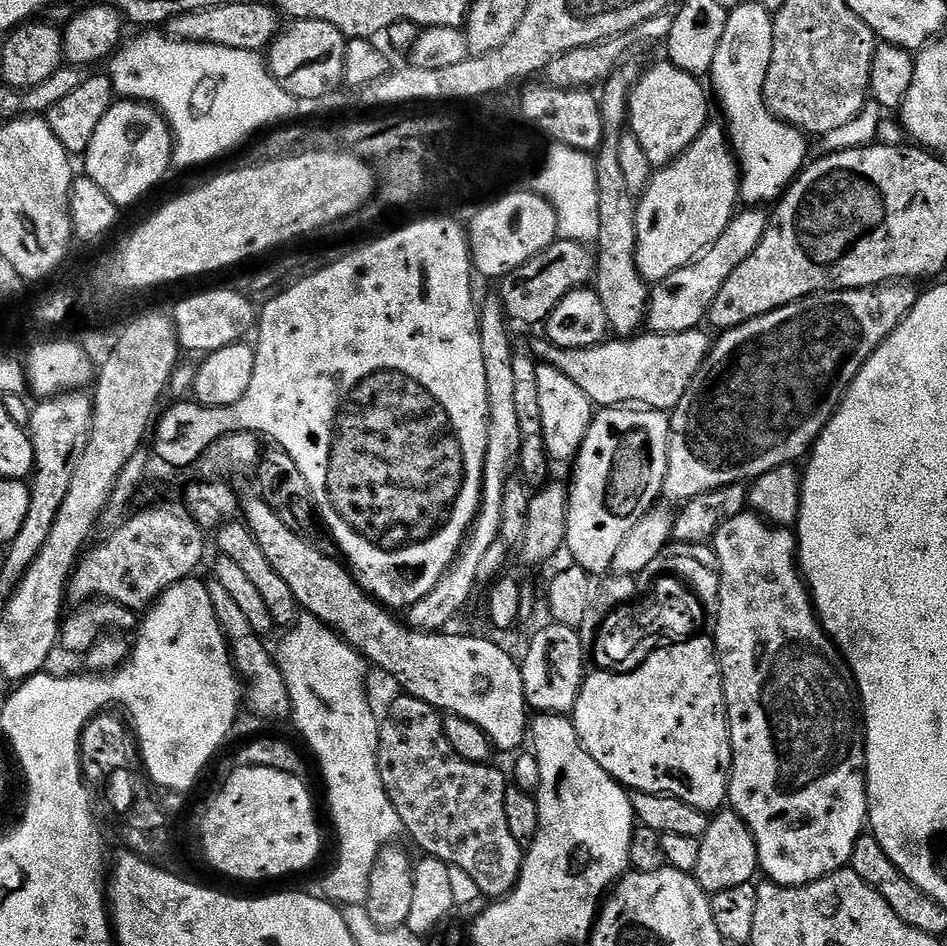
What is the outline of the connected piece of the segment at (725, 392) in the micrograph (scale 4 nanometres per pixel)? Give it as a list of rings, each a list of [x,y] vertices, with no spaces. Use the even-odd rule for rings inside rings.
[[[893,282],[874,288],[846,288],[843,292],[822,292],[818,296],[807,296],[805,300],[799,300],[793,304],[782,306],[773,312],[767,312],[764,316],[755,316],[742,326],[730,328],[719,333],[717,339],[708,353],[707,361],[698,377],[698,382],[693,383],[688,389],[682,402],[670,413],[670,427],[668,430],[668,469],[664,479],[663,495],[672,500],[687,502],[696,496],[705,496],[708,492],[717,492],[719,488],[725,488],[731,484],[751,482],[756,477],[766,474],[783,464],[800,462],[809,455],[810,449],[820,436],[832,415],[836,413],[836,407],[844,399],[848,388],[854,382],[854,378],[862,370],[862,366],[882,346],[882,342],[902,321],[910,314],[910,310],[916,305],[918,299],[917,285],[912,282]]]

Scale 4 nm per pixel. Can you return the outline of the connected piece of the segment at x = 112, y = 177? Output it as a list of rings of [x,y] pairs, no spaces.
[[[117,99],[106,118],[98,122],[94,138],[82,157],[83,171],[117,206],[140,200],[170,168],[173,139],[170,129],[155,108],[144,102]]]

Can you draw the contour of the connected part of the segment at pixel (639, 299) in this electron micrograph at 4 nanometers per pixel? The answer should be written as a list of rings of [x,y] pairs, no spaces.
[[[628,66],[621,67],[609,80],[604,81],[599,93],[598,103],[604,119],[605,135],[603,144],[595,153],[596,177],[598,178],[598,216],[600,229],[594,245],[594,291],[602,302],[602,310],[608,319],[607,327],[613,328],[620,338],[632,338],[645,327],[648,319],[648,301],[650,299],[649,281],[642,278],[636,261],[638,250],[638,203],[635,195],[629,195],[625,175],[618,162],[618,148],[621,138],[616,135],[625,131],[628,123],[628,105],[626,93],[634,80],[634,72]]]

